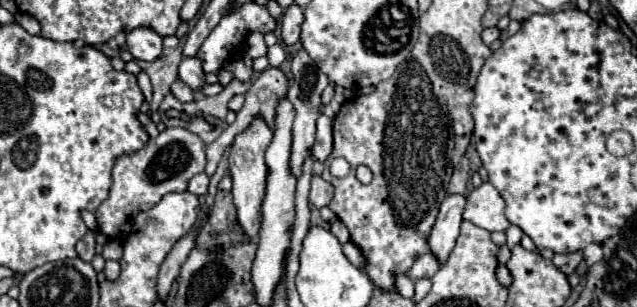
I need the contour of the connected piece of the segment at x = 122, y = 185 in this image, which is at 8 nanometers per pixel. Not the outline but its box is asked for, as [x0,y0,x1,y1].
[97,128,205,240]

